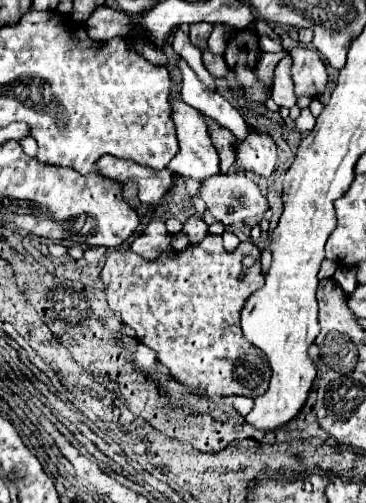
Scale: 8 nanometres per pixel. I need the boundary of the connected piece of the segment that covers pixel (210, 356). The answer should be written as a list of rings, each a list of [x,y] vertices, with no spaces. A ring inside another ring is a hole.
[[[207,234],[203,242],[191,244],[187,250],[177,252],[167,258],[159,258],[157,262],[147,262],[139,254],[126,249],[113,249],[101,270],[101,280],[107,286],[107,302],[111,310],[117,310],[121,322],[131,326],[137,338],[153,348],[159,356],[159,362],[169,368],[171,376],[185,384],[191,392],[209,396],[209,398],[225,398],[225,396],[263,396],[269,388],[271,368],[267,358],[259,348],[243,340],[239,328],[239,316],[247,302],[247,298],[257,292],[265,284],[265,276],[261,274],[259,264],[261,252],[253,242],[241,242],[235,252],[227,252],[223,248],[221,236]],[[253,254],[257,258],[255,266],[243,268],[243,256]],[[241,272],[245,278],[239,280]]]

